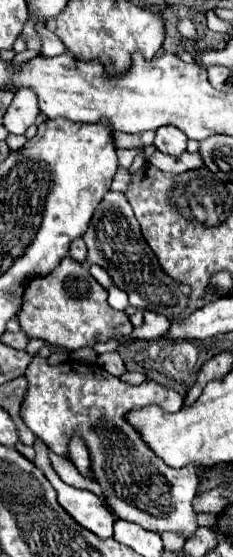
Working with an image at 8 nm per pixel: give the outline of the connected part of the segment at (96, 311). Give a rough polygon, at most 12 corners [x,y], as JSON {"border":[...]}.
{"border":[[66,256],[28,282],[18,320],[68,352],[134,326]]}

